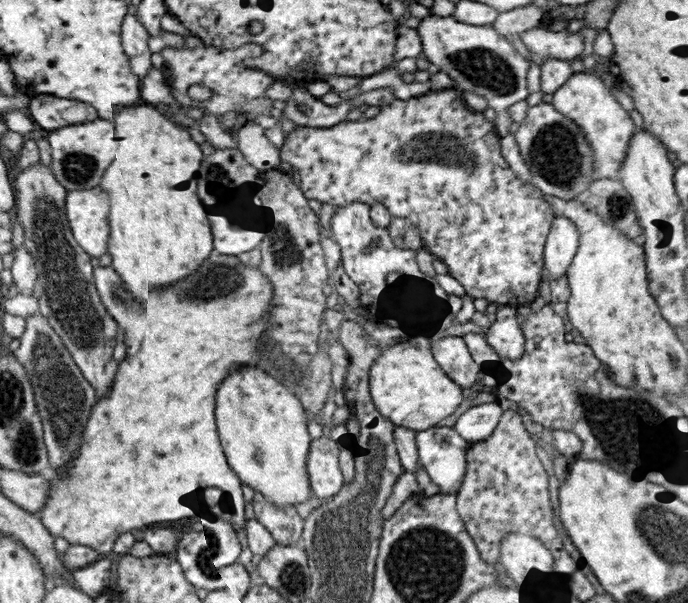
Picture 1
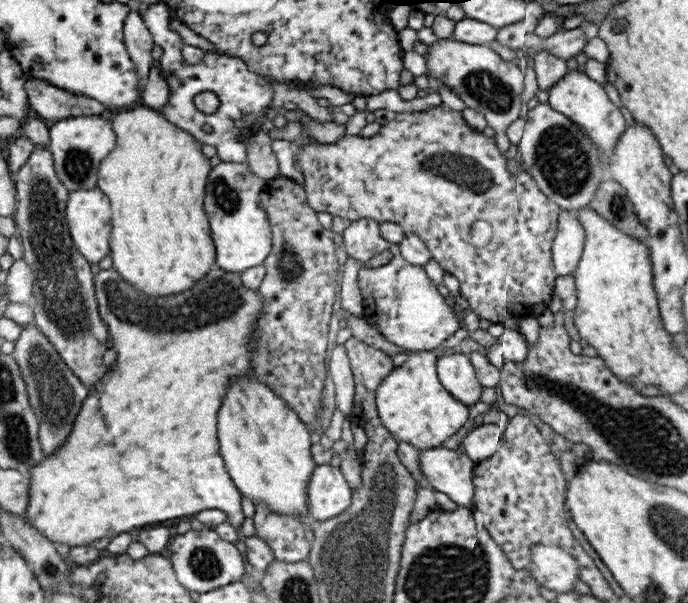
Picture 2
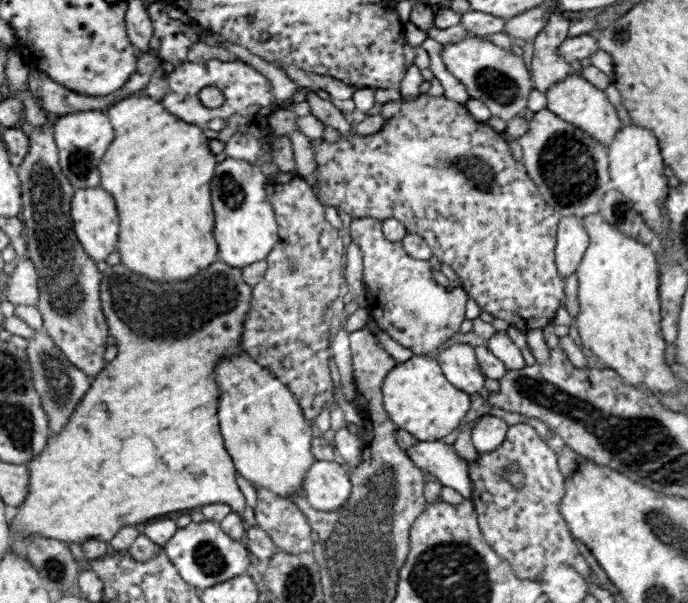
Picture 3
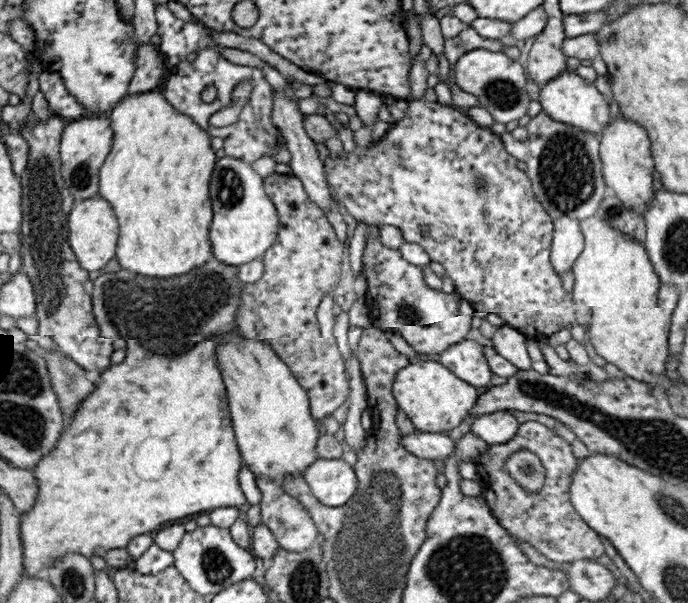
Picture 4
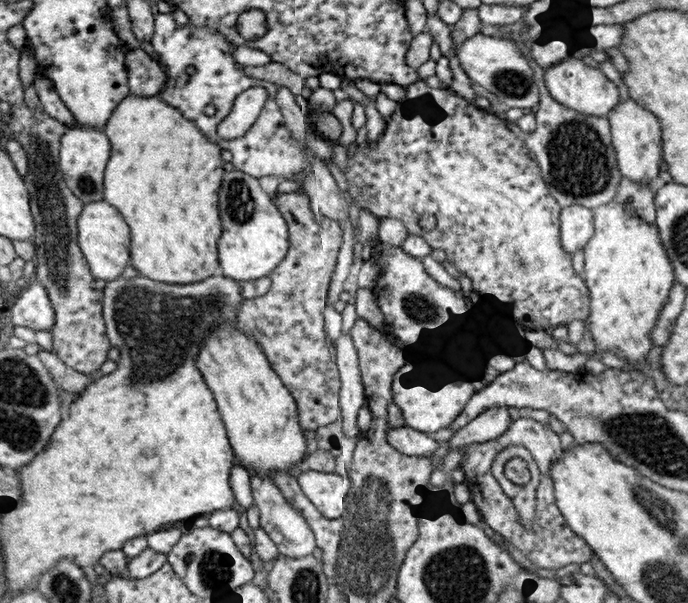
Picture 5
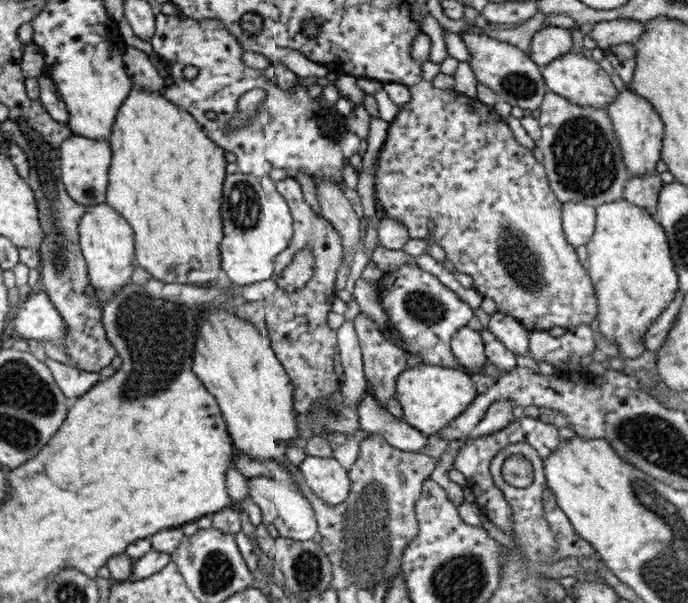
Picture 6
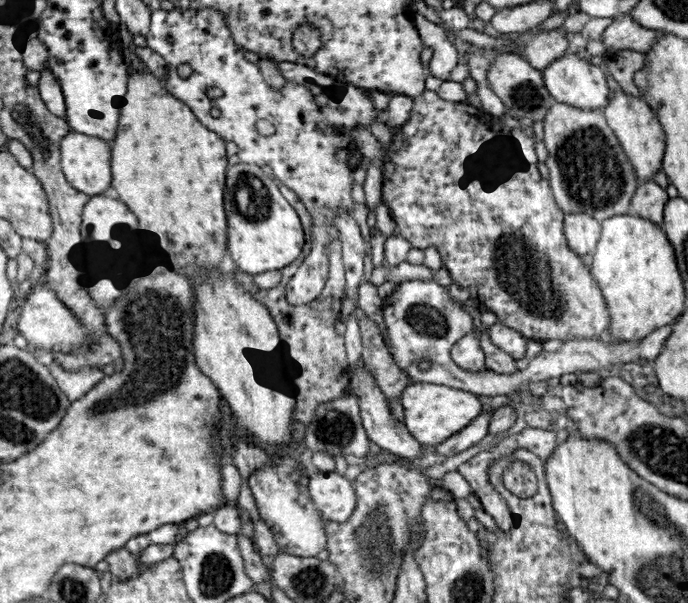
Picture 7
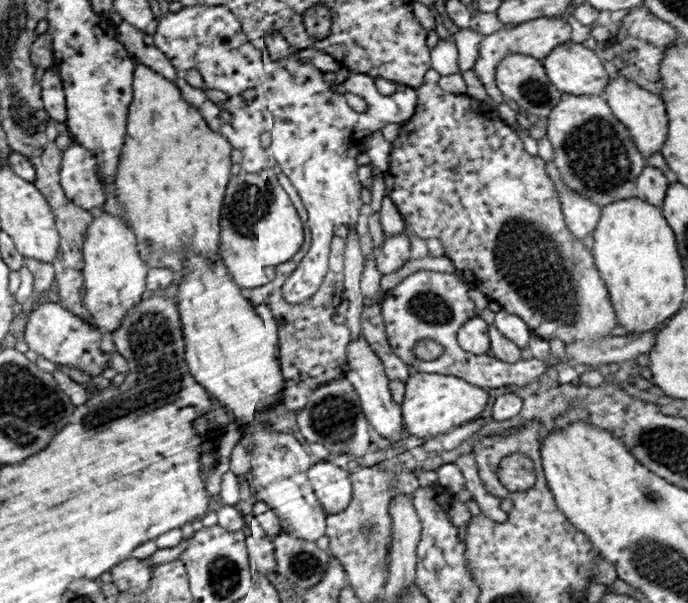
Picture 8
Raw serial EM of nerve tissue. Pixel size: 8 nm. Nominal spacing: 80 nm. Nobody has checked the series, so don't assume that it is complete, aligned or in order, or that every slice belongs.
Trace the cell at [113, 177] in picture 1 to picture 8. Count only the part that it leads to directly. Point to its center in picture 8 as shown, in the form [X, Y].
[172, 175]

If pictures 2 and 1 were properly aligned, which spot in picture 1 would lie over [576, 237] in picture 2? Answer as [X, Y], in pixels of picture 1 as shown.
[575, 232]

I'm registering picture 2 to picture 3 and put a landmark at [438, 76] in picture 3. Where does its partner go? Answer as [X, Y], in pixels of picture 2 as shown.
[437, 83]

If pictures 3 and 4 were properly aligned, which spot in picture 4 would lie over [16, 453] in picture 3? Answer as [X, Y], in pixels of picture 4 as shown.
[26, 457]

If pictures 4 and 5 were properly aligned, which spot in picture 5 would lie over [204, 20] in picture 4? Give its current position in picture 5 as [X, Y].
[206, 32]

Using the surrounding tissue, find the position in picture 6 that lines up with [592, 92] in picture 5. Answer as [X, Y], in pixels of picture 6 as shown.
[593, 91]

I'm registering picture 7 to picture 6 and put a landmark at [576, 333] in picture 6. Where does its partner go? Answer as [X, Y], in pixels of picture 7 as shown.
[577, 341]

